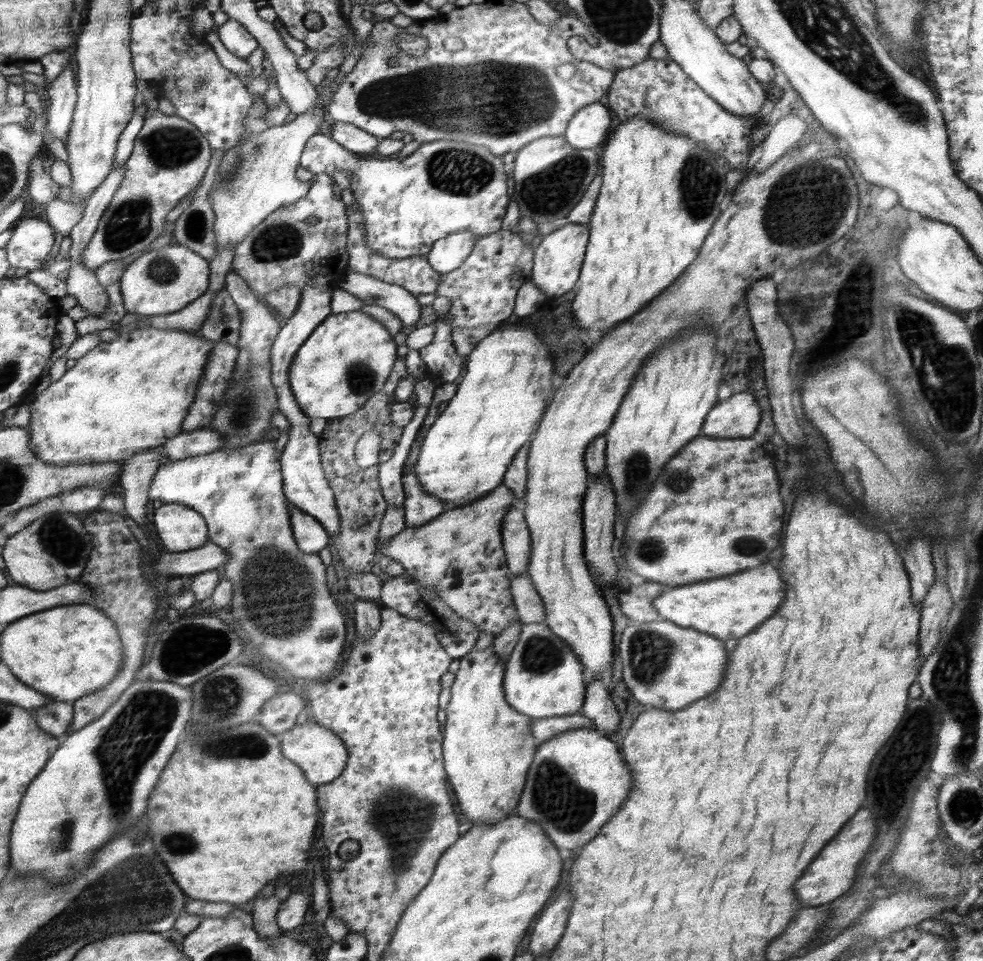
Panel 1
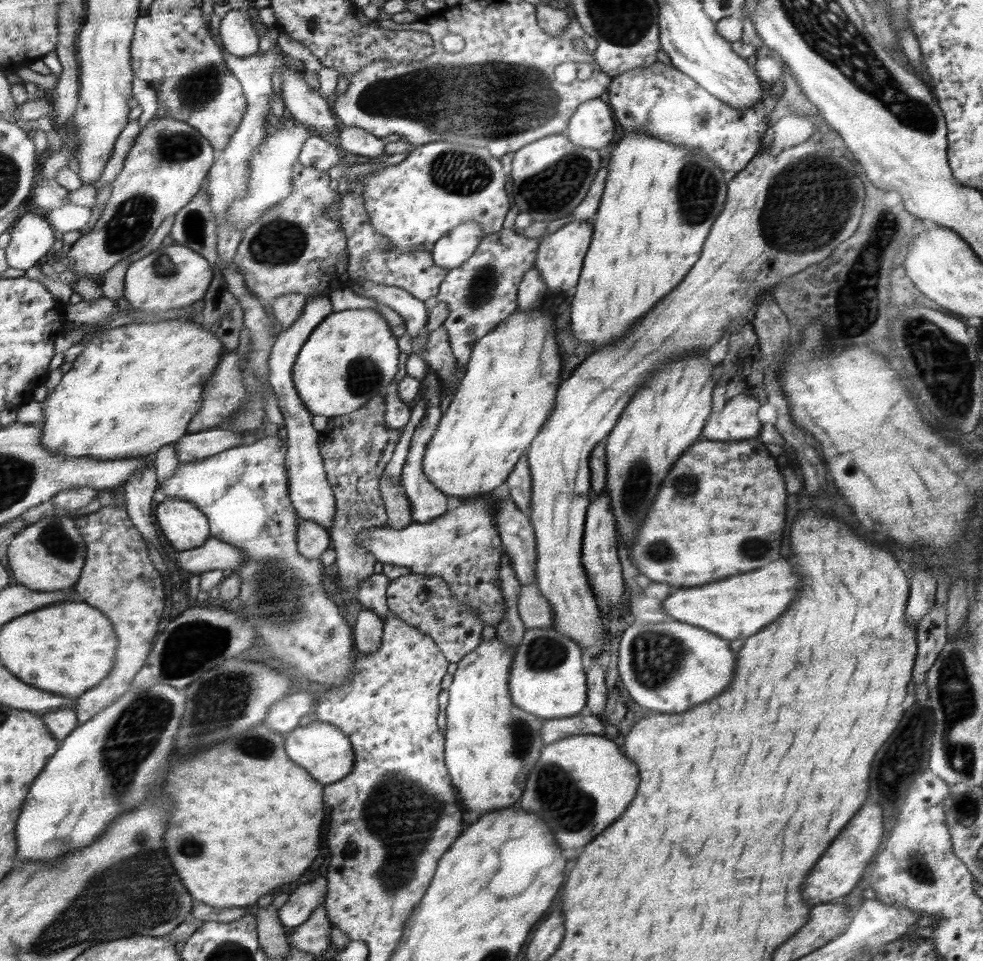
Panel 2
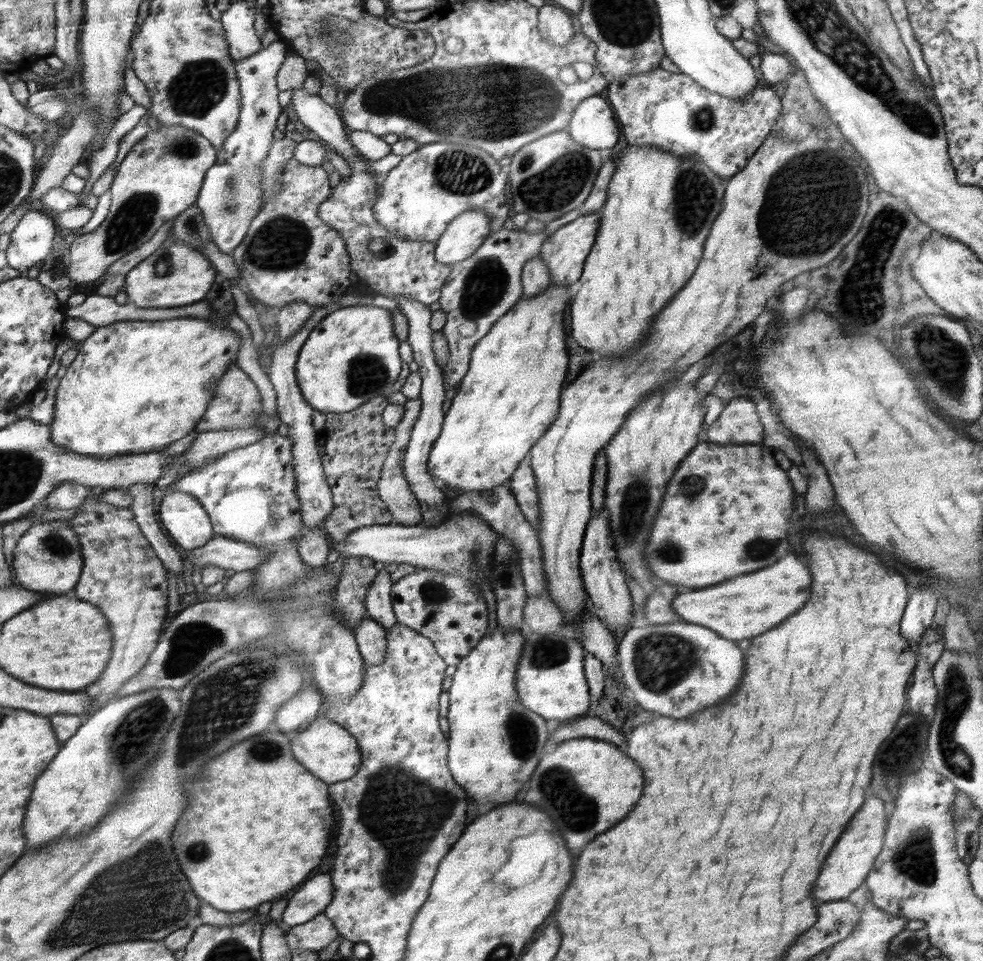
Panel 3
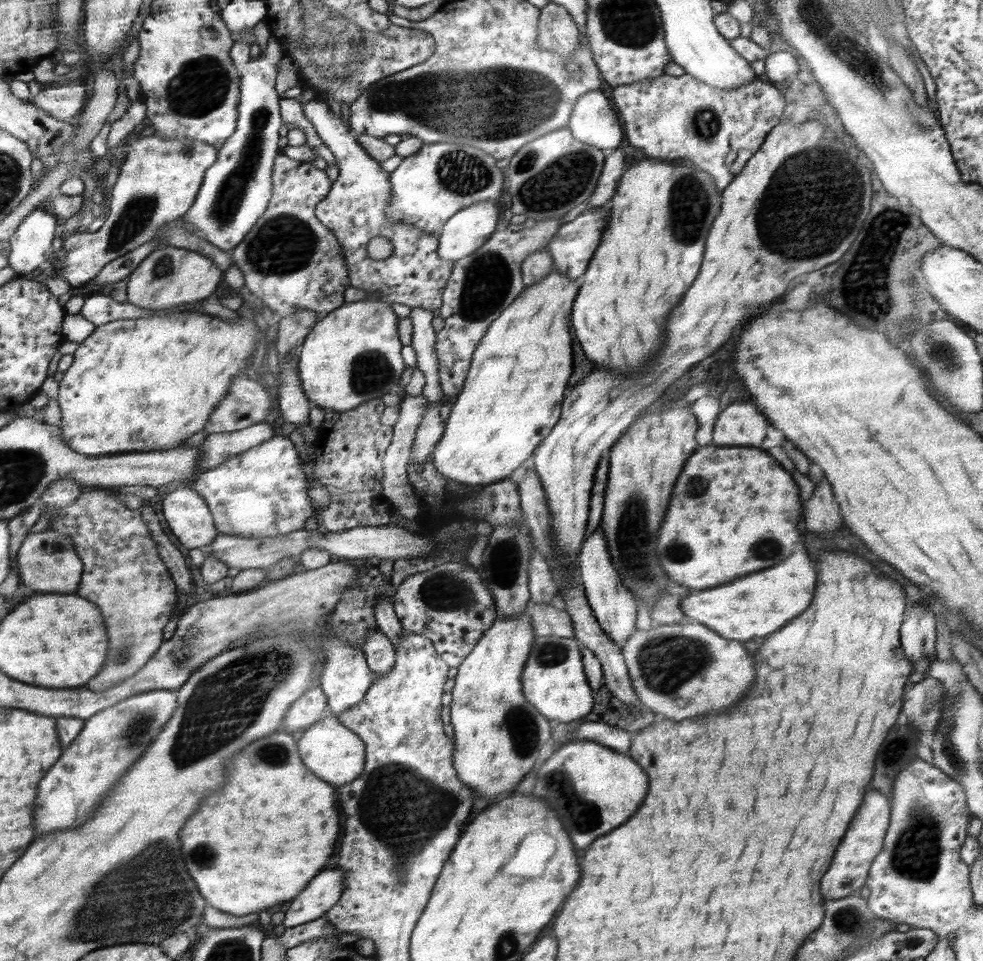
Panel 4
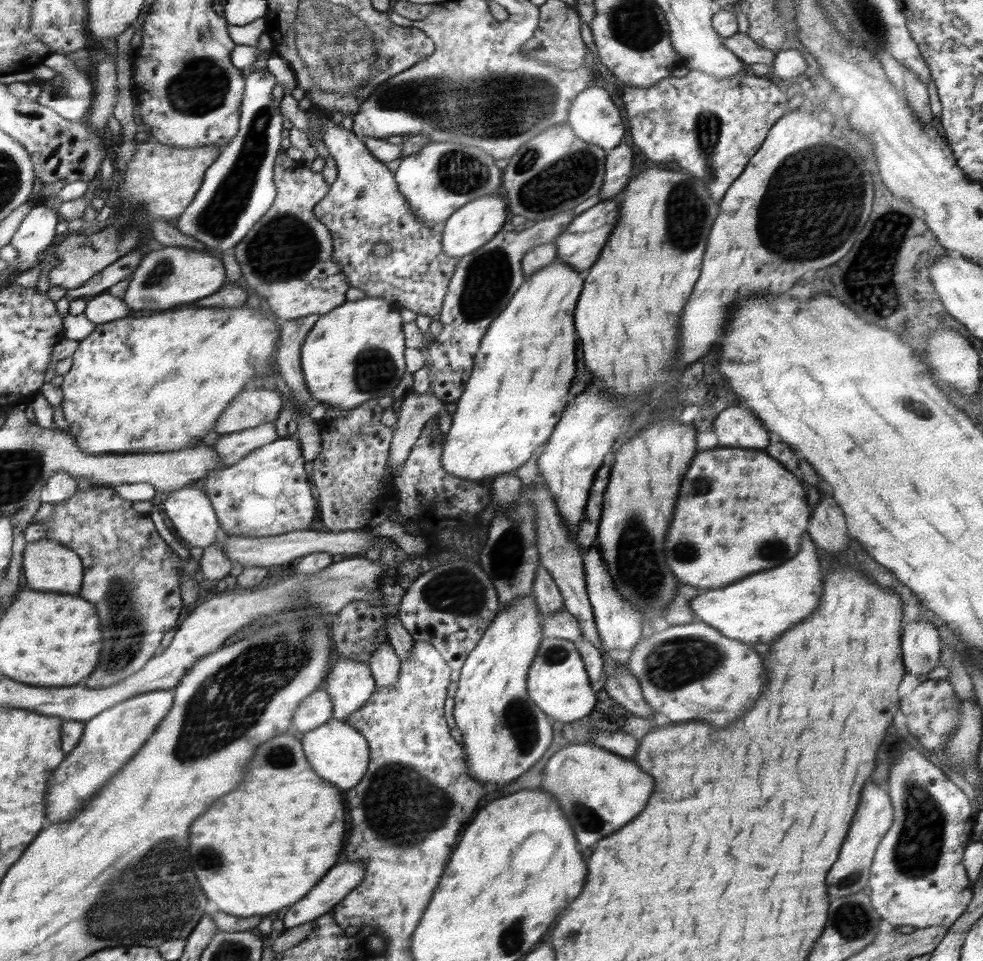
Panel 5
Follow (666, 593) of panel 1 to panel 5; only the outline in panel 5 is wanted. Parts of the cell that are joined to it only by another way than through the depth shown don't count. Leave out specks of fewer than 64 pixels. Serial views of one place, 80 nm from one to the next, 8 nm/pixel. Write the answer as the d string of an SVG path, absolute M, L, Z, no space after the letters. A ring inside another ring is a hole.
M806 536L806 548L802 548L802 552L794 556L794 560L788 560L774 570L760 572L758 576L740 580L738 584L730 584L730 588L720 588L700 594L690 601L690 608L697 620L714 624L714 628L722 628L722 632L726 632L727 637L750 644L774 642L782 632L790 630L792 626L798 624L798 620L807 618L818 608L818 602L823 596L822 584L824 584L824 572L820 568L814 544Z

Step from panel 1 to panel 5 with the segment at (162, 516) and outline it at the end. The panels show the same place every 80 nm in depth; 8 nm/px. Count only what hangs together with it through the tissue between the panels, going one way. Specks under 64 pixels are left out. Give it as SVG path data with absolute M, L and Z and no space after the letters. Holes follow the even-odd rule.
M184 487L169 493L163 514L172 520L180 540L201 548L216 542L218 516L210 496L203 490Z

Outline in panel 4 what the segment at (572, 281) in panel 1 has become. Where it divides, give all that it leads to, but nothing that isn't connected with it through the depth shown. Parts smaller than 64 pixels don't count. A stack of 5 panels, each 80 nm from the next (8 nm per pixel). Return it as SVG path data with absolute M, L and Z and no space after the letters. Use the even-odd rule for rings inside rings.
M602 205L586 209L574 220L561 225L560 230L553 239L547 244L546 248L554 261L554 270L569 276L571 279L578 279L585 274L592 262L593 255L601 244L601 236L606 230L606 224L609 224L610 206Z

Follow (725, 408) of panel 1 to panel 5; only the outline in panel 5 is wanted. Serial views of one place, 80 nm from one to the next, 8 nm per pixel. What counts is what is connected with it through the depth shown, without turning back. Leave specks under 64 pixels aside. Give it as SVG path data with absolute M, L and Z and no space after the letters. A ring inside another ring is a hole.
M734 406L720 412L714 421L714 432L720 446L765 450L768 446L768 432L762 426L748 408Z

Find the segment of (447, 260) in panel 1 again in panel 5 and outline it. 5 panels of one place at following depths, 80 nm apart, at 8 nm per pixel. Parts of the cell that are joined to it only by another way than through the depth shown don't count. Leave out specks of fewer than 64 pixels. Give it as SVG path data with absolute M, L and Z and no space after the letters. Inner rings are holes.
M499 194L484 195L465 204L460 210L454 211L444 224L444 230L441 232L443 251L454 258L472 254L478 248L484 247L502 230L506 216L506 203Z

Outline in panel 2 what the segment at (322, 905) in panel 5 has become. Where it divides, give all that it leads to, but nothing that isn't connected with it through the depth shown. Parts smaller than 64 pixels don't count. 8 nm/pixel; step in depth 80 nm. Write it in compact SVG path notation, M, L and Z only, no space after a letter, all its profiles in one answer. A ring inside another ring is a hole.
M316 878L310 884L300 886L284 906L280 908L279 919L286 930L294 929L306 922L312 912L324 901L327 893L326 878Z

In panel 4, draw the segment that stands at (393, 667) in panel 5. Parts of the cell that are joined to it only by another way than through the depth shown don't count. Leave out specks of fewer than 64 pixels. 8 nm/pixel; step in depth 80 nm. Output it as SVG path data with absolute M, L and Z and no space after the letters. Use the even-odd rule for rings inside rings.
M373 628L369 631L363 651L369 657L369 667L375 674L386 674L393 669L396 648L393 641L380 629Z

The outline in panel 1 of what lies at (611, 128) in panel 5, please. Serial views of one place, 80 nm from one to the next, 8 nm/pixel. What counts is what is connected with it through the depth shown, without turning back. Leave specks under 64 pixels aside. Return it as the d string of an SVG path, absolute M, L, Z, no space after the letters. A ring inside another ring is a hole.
M600 101L581 108L569 120L564 138L574 148L602 148L612 124L609 111Z

